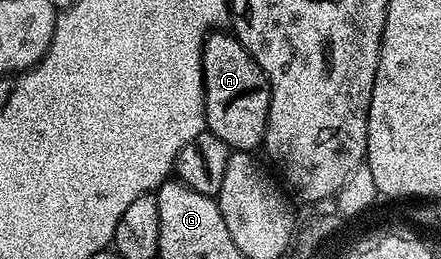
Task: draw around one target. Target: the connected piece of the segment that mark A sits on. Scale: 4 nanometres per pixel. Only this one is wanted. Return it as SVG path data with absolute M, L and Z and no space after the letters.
M212 31L203 44L206 132L217 135L233 151L255 151L263 143L271 88L253 55L230 32L223 32Z

